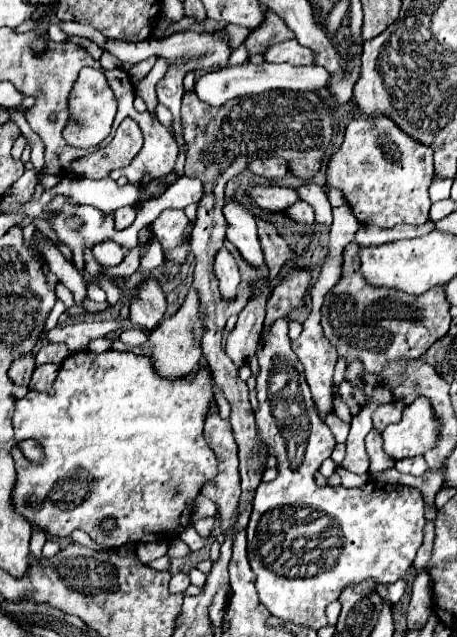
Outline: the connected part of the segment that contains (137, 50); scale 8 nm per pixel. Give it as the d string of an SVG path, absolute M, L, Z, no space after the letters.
M58 21L60 29L68 35L80 35L80 37L86 37L90 41L94 41L96 45L100 45L102 49L110 51L112 55L116 55L122 63L126 61L142 61L146 59L148 55L160 55L164 59L168 59L170 67L172 67L172 77L168 77L168 93L158 93L158 101L164 103L170 111L172 111L172 129L174 129L174 135L176 135L176 143L178 143L178 149L180 149L180 155L176 159L176 171L178 175L184 173L184 159L186 159L186 153L182 149L184 143L184 137L182 137L182 129L180 129L180 103L182 103L182 95L184 95L184 87L182 87L182 79L184 75L190 71L190 69L208 69L208 67L226 67L226 61L230 57L230 47L228 47L228 41L224 37L222 31L216 31L216 33L196 33L196 31L180 31L180 33L174 33L166 39L146 39L142 43L130 43L130 41L120 41L120 39L108 39L104 37L98 29L90 27L90 25L80 25L80 23L64 23L64 21Z

